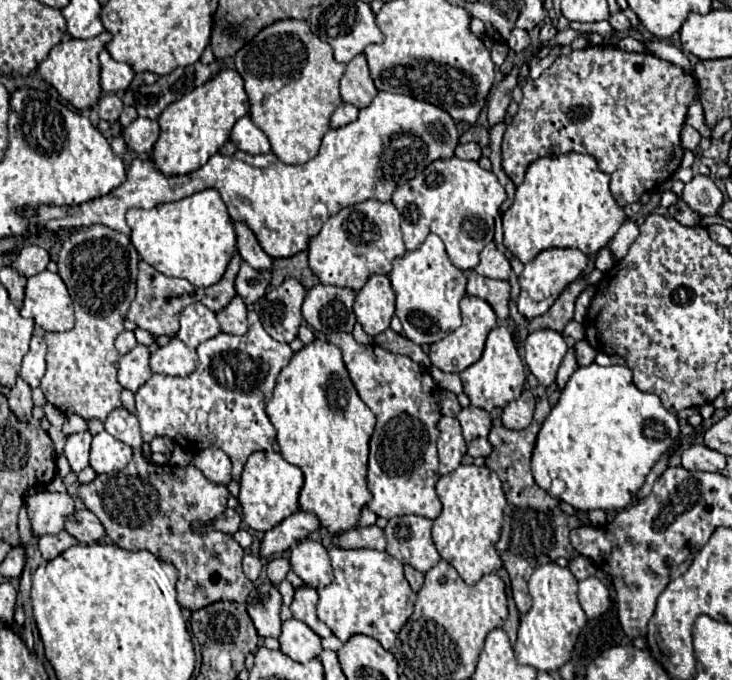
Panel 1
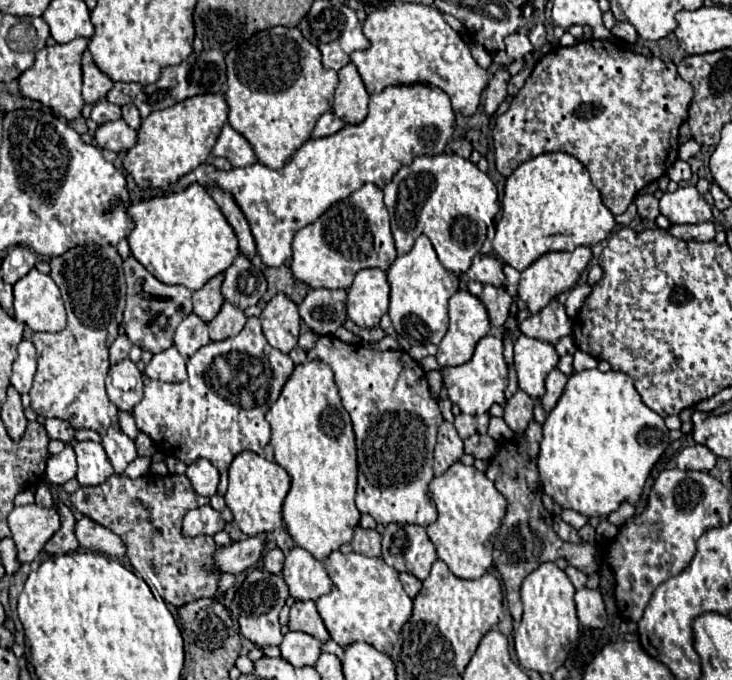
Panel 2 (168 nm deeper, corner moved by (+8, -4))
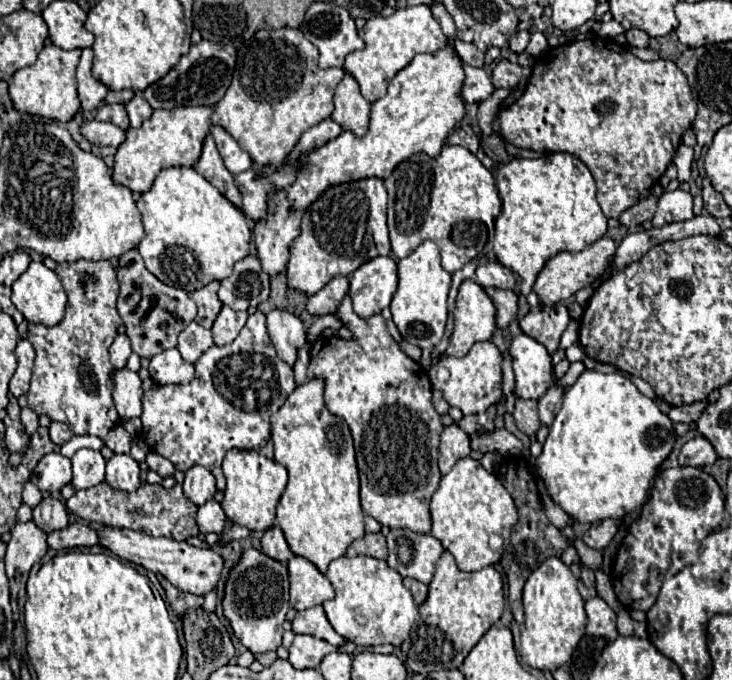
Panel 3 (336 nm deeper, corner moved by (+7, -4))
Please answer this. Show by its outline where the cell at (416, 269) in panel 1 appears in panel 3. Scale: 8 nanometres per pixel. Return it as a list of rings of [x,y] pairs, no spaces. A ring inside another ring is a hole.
[[[425,240],[415,252],[399,260],[399,286],[391,300],[391,314],[401,336],[421,348],[419,364],[429,370],[431,352],[439,344],[447,324],[447,292],[451,286],[451,274],[443,270],[439,248],[431,240]]]

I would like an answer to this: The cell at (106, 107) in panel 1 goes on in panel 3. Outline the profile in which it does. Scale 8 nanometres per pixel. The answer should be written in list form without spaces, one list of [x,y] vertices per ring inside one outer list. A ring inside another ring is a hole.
[[[103,104],[99,110],[97,110],[97,120],[103,120],[103,122],[111,122],[115,126],[119,126],[121,130],[127,130],[129,128],[129,118],[127,118],[127,112],[125,112],[125,106],[123,104]]]

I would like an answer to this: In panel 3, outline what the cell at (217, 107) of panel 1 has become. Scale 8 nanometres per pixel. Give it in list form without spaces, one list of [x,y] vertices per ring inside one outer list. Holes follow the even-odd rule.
[[[183,106],[173,110],[155,110],[153,116],[141,124],[141,128],[129,128],[125,142],[119,144],[115,162],[111,168],[113,182],[129,188],[135,194],[143,194],[153,186],[157,172],[169,166],[195,166],[201,156],[201,144],[205,132],[209,132],[209,106]]]

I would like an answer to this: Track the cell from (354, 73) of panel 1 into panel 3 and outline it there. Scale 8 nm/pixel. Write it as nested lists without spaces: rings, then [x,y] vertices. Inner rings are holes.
[[[345,74],[335,88],[335,110],[331,120],[355,136],[365,136],[369,128],[369,102],[361,96],[357,80]]]

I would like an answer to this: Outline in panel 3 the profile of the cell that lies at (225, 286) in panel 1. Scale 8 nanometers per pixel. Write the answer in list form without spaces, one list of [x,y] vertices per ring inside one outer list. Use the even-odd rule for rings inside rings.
[[[211,282],[207,286],[203,286],[201,290],[193,292],[193,300],[199,308],[199,314],[195,318],[195,322],[203,328],[211,328],[219,310],[221,310],[221,302],[217,298],[217,290],[219,290],[219,282]]]

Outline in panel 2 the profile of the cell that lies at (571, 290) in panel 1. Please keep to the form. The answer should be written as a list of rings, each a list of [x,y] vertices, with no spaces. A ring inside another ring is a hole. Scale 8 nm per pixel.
[[[554,298],[544,310],[540,310],[538,314],[531,315],[519,323],[519,329],[530,338],[556,344],[562,336],[572,332],[572,324],[568,322],[564,304],[558,298]]]

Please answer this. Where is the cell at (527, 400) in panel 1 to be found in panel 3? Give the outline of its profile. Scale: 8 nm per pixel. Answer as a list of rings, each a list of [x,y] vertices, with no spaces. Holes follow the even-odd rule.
[[[517,398],[515,400],[515,410],[513,410],[513,418],[515,418],[515,424],[517,428],[527,434],[527,436],[533,436],[541,422],[539,422],[539,416],[537,416],[537,402],[535,400],[523,400],[523,398]]]

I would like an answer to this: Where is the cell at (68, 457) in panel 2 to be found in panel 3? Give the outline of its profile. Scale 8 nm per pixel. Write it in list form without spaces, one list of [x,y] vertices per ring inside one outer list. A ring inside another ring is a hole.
[[[59,452],[45,454],[35,466],[31,474],[31,482],[41,492],[49,492],[49,494],[59,492],[65,484],[71,482],[71,460]]]

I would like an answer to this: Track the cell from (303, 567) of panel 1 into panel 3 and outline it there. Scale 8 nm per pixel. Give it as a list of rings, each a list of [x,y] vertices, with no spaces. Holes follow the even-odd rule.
[[[301,556],[289,560],[289,584],[291,584],[291,606],[295,610],[307,610],[325,600],[333,600],[335,592],[327,576],[323,576],[315,564]]]

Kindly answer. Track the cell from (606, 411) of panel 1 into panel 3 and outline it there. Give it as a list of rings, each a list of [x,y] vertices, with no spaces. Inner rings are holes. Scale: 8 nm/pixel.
[[[585,370],[563,396],[563,408],[549,426],[549,436],[543,452],[537,458],[537,472],[543,478],[549,496],[577,522],[601,522],[607,518],[625,518],[637,512],[647,500],[649,484],[657,468],[667,460],[675,446],[677,434],[673,422],[663,414],[657,404],[643,396],[637,386],[623,374],[601,374]]]

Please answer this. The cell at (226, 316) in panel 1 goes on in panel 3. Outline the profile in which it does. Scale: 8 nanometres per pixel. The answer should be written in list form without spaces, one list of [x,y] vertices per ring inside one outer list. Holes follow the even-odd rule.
[[[223,306],[215,324],[213,324],[215,344],[223,346],[223,344],[233,342],[237,338],[239,330],[245,326],[247,316],[249,316],[247,312],[237,312],[237,310],[231,310],[229,306]]]

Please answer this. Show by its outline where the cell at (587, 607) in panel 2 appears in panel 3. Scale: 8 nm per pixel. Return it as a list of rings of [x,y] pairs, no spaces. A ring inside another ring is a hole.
[[[599,596],[591,598],[585,602],[585,612],[587,612],[587,634],[589,636],[599,636],[605,640],[615,640],[617,638],[617,628],[615,628],[615,612],[601,600]]]

